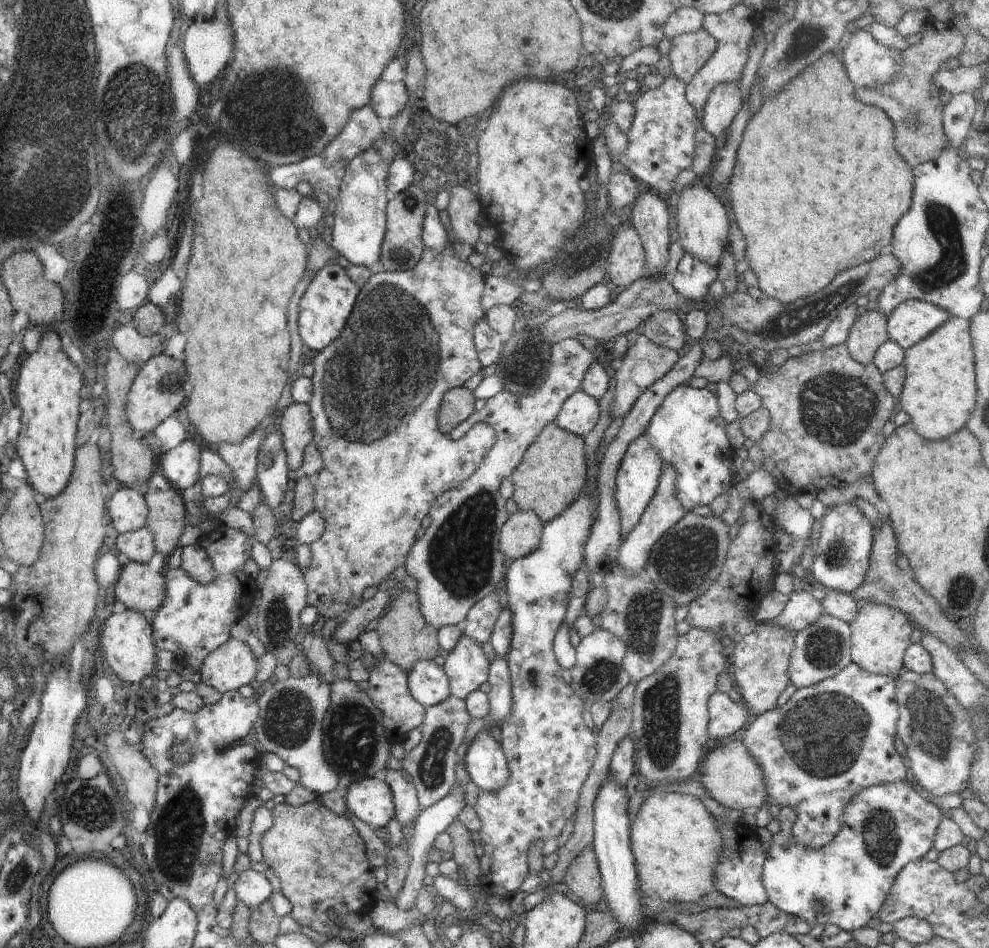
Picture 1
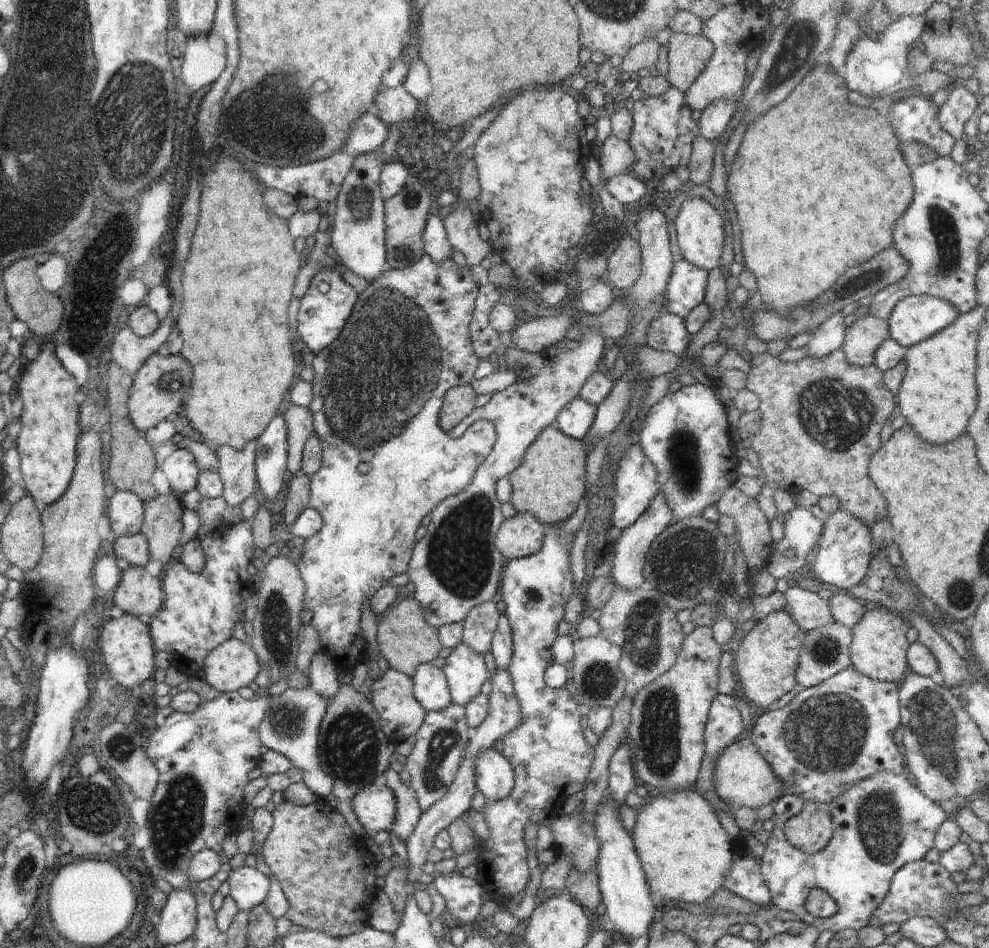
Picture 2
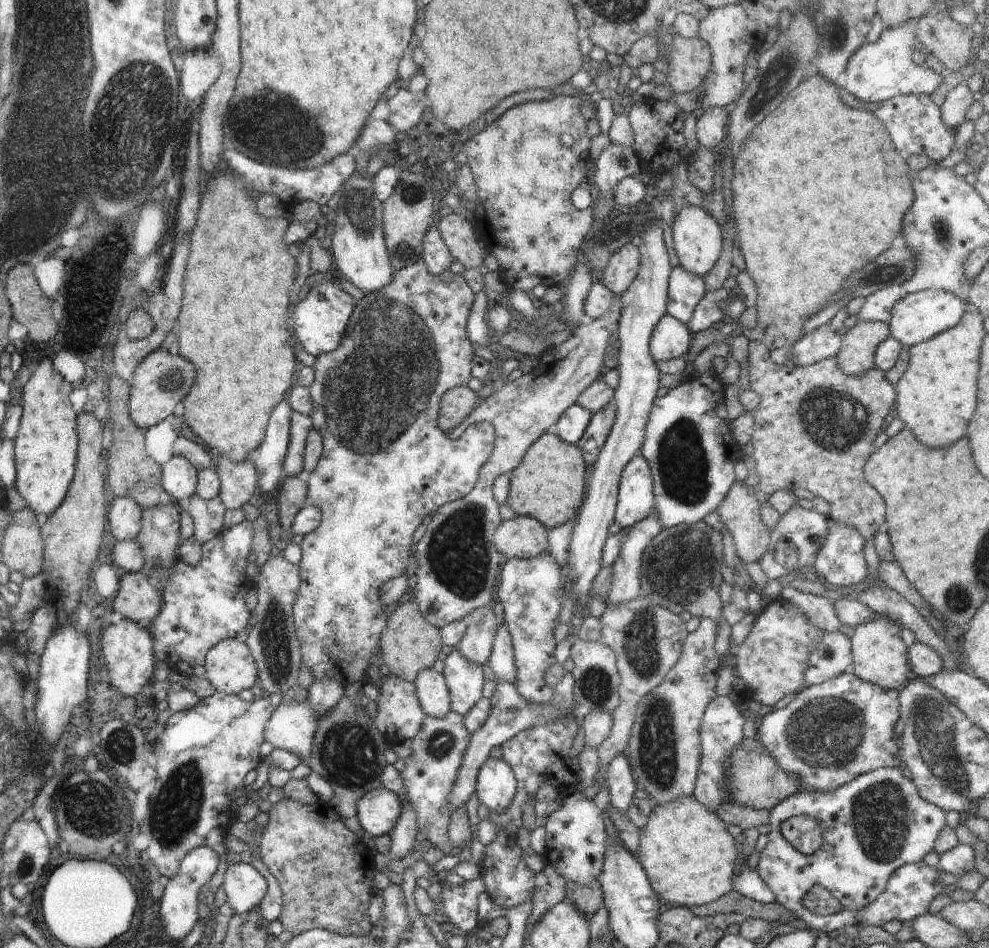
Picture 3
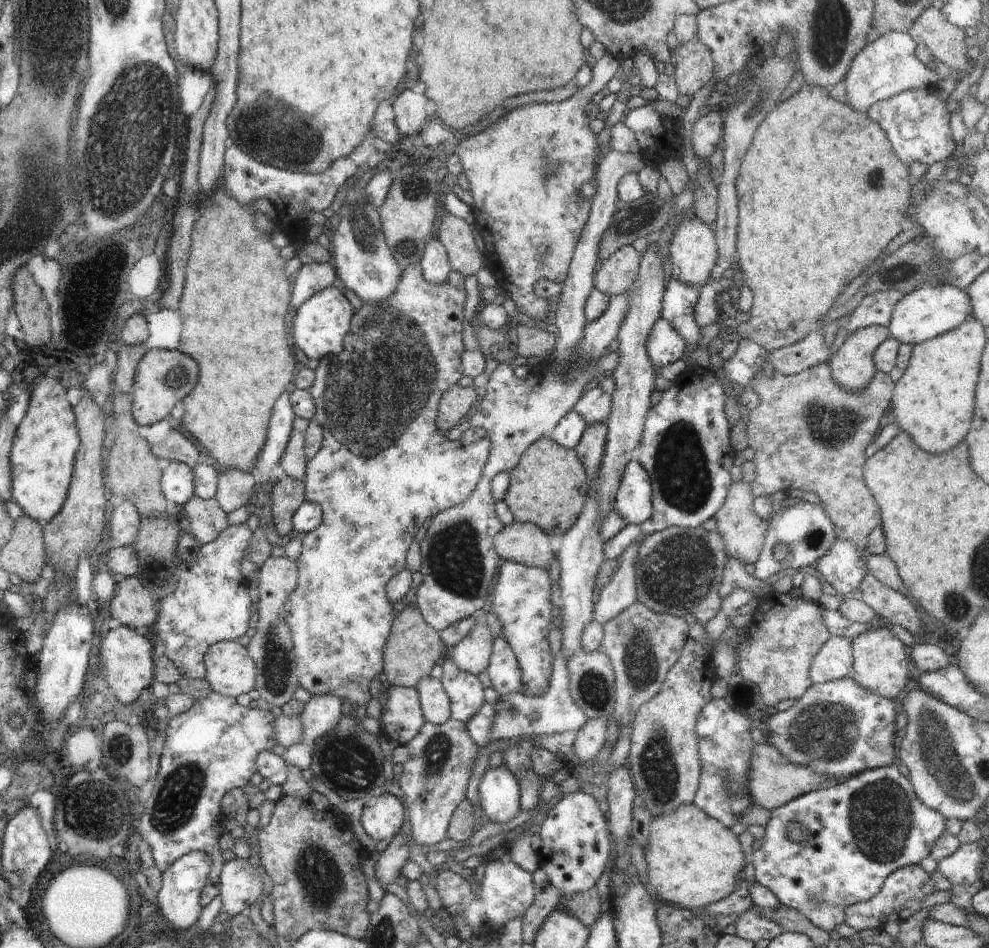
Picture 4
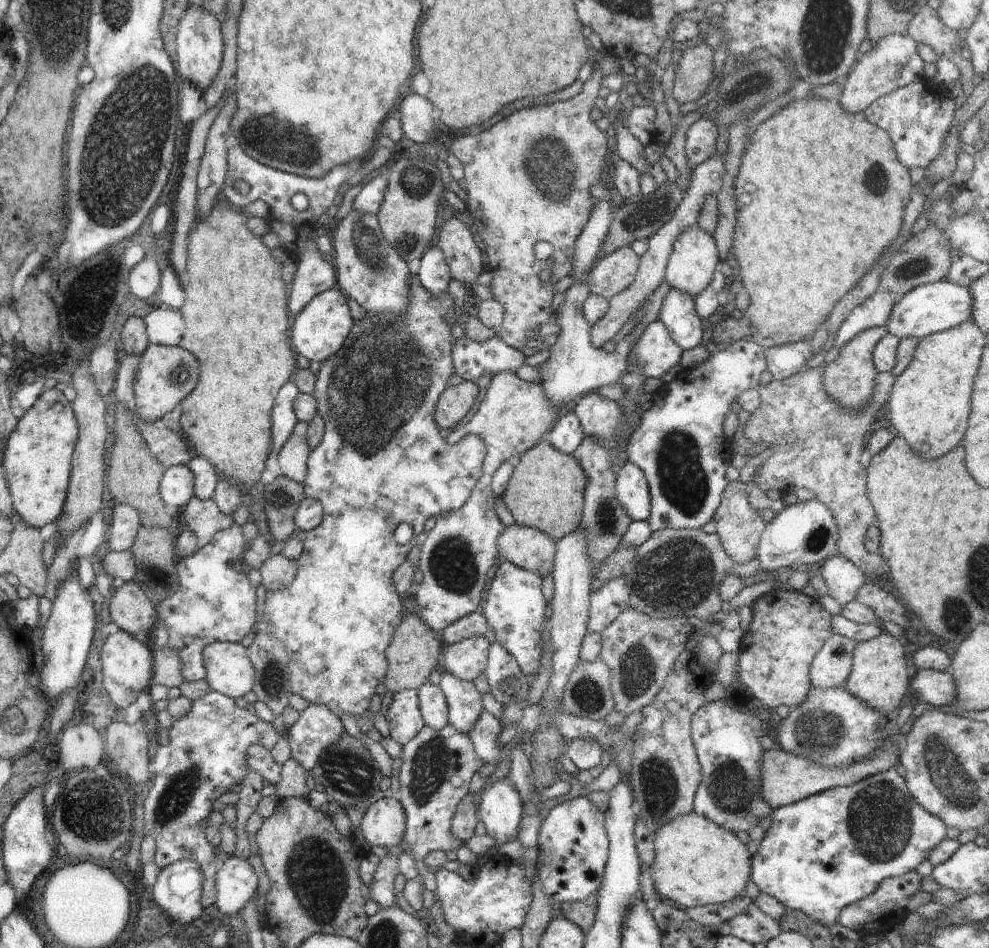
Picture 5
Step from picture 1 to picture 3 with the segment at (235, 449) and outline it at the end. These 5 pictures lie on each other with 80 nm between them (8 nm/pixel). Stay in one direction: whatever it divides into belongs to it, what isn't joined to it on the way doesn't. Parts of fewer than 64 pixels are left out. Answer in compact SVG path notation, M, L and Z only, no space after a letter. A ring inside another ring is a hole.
M223 454L216 455L214 461L221 482L220 500L227 509L242 507L259 484L254 465L250 460L234 462Z

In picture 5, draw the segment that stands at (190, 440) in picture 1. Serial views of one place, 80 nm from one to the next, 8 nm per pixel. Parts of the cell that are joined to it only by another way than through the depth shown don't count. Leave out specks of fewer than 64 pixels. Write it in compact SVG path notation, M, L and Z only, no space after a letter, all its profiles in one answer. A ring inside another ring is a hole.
M170 465L164 471L159 484L162 500L170 506L182 510L195 496L193 493L192 471L186 465Z

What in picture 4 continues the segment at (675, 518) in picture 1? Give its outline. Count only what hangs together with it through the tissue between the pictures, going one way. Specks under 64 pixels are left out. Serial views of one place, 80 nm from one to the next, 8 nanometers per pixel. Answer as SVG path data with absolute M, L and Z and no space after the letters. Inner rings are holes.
M643 541L632 542L619 556L621 565L611 578L612 580L601 589L600 597L595 605L595 621L601 625L618 616L620 612L631 607L638 598L636 590L636 565L640 560L637 556Z

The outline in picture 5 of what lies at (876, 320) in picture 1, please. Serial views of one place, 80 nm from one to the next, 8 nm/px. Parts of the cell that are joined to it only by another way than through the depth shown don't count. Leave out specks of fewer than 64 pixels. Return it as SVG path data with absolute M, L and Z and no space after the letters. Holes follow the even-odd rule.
M885 326L860 332L859 335L853 336L852 340L839 348L840 354L836 360L825 366L823 387L839 405L849 409L859 409L869 403L875 386L875 376L878 373L876 367L873 366L873 350L886 333Z

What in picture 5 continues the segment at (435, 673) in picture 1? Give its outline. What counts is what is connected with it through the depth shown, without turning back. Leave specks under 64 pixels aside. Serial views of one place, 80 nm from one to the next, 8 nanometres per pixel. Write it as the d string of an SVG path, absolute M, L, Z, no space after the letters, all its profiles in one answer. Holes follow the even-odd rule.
M426 683L417 688L424 722L433 729L444 728L449 723L446 697L439 685Z

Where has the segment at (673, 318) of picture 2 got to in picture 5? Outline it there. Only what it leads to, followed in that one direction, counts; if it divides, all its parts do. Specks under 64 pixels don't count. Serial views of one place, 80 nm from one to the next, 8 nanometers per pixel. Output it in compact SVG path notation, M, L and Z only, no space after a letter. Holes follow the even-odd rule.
M658 318L648 323L636 346L629 354L629 361L636 361L646 378L660 379L680 363L683 350L672 340L669 330Z

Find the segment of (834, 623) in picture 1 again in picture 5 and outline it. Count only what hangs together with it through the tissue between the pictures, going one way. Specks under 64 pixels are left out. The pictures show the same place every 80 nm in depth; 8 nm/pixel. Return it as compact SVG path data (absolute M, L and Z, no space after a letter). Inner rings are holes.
M833 632L812 661L809 670L811 686L825 689L844 685L851 673L855 644Z

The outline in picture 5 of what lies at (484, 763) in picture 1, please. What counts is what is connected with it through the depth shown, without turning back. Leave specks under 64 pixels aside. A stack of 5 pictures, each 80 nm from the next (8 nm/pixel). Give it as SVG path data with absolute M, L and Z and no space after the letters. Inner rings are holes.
M508 778L498 779L489 783L482 791L480 798L479 818L485 824L487 834L496 839L497 847L503 843L512 841L512 836L517 834L518 826L520 826L523 817L523 802L516 788L511 784Z

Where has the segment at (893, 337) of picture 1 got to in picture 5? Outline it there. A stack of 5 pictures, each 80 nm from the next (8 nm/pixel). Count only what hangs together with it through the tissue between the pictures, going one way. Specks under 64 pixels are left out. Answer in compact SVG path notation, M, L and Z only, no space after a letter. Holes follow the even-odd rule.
M946 279L927 285L920 285L902 295L891 310L887 320L887 332L903 338L923 339L947 331L960 323L970 320L973 298L967 287L961 287Z

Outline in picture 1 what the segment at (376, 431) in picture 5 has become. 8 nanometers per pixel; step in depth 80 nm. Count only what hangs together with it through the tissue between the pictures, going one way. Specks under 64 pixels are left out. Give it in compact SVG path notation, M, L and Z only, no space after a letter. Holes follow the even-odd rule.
M448 246L442 252L426 248L418 264L412 269L402 272L378 270L374 272L364 286L358 291L354 308L347 318L340 336L333 340L323 351L316 354L313 364L315 372L311 377L313 382L313 395L311 396L309 411L313 418L313 442L320 451L323 467L315 475L309 477L314 485L315 510L325 520L325 531L322 536L310 545L311 563L304 573L307 584L308 606L317 608L320 615L326 617L326 622L338 616L339 624L349 615L353 608L362 604L362 593L368 586L378 587L383 580L388 580L388 575L398 566L404 566L408 551L412 548L420 527L420 522L429 510L434 498L448 489L458 488L461 482L476 472L483 458L495 443L496 437L493 428L487 424L474 425L470 431L459 435L456 441L449 435L442 434L437 427L438 411L446 391L463 387L472 376L476 376L483 368L477 357L473 330L475 324L485 316L481 303L486 278L479 269L474 268L468 261L462 261Z

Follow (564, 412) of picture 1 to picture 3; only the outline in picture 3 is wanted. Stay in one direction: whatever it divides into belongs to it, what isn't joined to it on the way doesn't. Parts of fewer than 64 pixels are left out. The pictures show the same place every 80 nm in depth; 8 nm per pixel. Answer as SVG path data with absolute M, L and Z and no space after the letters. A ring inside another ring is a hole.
M574 403L565 410L558 422L549 428L549 432L556 433L568 444L576 444L582 438L588 424L590 424L592 415L590 411L587 411L587 408L581 407L581 404Z

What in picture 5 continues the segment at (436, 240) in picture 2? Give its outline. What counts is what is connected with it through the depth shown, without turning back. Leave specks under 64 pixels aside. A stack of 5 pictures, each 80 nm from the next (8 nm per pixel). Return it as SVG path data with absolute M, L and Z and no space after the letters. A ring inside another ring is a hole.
M438 245L430 246L422 258L418 260L418 264L416 276L428 292L438 296L444 291L448 291L448 284L453 276L445 261L444 253Z

